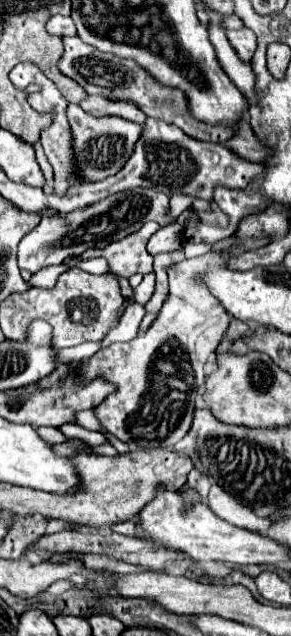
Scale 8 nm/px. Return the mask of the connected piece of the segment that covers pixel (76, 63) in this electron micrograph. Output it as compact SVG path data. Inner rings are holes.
M65 37L63 45L65 45L65 53L63 53L61 63L59 63L61 73L75 79L89 95L103 95L103 97L109 97L115 101L129 101L129 103L137 105L145 115L155 117L155 119L163 119L165 123L171 123L171 125L177 125L185 135L199 139L199 141L225 143L235 135L235 131L231 127L209 125L209 123L197 121L191 115L189 105L187 105L187 97L181 89L173 89L173 87L159 83L157 79L153 79L153 75L149 75L135 61L119 59L111 53L101 53L95 47L83 43L79 37Z

